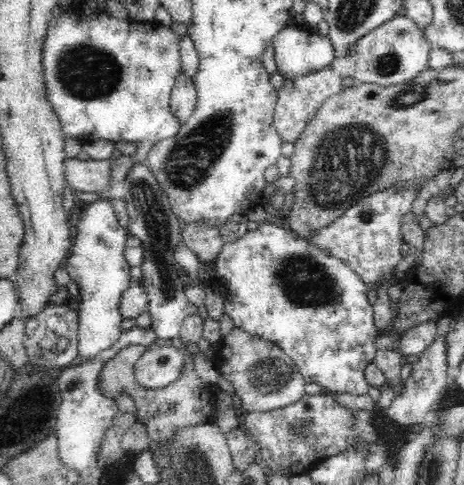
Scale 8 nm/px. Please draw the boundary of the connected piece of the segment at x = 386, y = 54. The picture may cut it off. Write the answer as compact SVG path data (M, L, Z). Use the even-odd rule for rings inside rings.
M396 16L373 29L368 35L353 43L345 57L335 58L327 67L318 72L301 76L298 80L285 80L278 90L273 126L283 142L297 141L307 121L317 113L318 106L327 97L338 94L343 89L342 80L349 77L355 84L373 83L382 87L395 86L412 81L428 69L429 54L423 29L409 17Z

